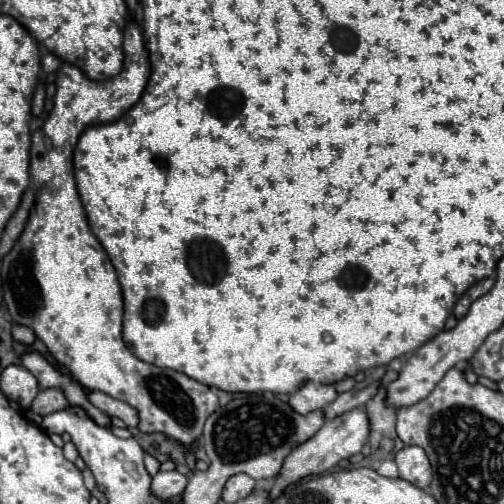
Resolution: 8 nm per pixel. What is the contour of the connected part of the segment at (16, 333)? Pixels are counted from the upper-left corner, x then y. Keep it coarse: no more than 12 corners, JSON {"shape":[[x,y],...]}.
{"shape":[[15,324],[11,334],[25,346],[35,340],[33,330]]}

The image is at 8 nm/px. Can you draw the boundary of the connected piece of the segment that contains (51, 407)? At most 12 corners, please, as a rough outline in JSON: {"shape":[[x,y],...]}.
{"shape":[[43,388],[31,402],[39,416],[63,410],[65,394],[55,388]]}

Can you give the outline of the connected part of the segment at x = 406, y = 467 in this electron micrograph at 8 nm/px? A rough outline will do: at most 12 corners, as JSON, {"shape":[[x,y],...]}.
{"shape":[[421,446],[395,454],[399,476],[417,488],[431,484],[431,464]]}

